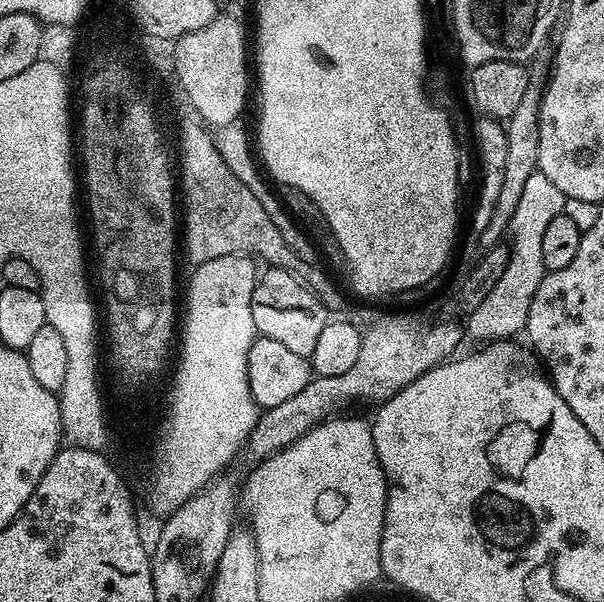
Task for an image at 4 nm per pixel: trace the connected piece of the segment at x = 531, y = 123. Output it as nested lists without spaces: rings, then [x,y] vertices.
[[[530,86],[526,90],[526,98],[522,98],[522,103],[518,105],[518,110],[514,110],[512,117],[506,121],[506,142],[510,146],[506,154],[506,170],[499,173],[498,176],[500,182],[498,202],[494,202],[494,215],[490,217],[490,226],[486,226],[486,230],[478,233],[481,249],[495,248],[503,241],[500,239],[505,239],[511,218],[514,216],[514,210],[521,201],[522,190],[525,189],[530,176],[538,172],[536,163],[538,162],[538,122],[540,121],[541,95],[539,87]]]

